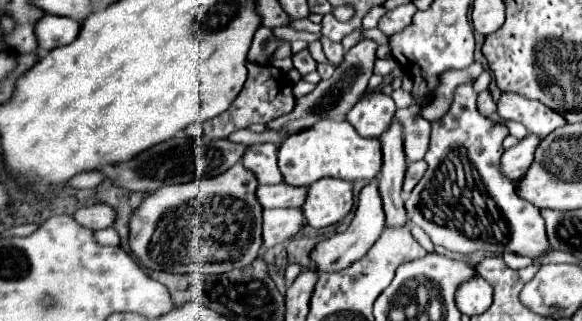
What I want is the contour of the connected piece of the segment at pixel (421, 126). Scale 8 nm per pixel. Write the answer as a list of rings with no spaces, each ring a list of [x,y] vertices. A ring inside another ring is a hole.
[[[416,105],[396,111],[396,121],[404,127],[404,151],[408,161],[420,161],[428,151],[430,123],[422,119],[418,111]]]

